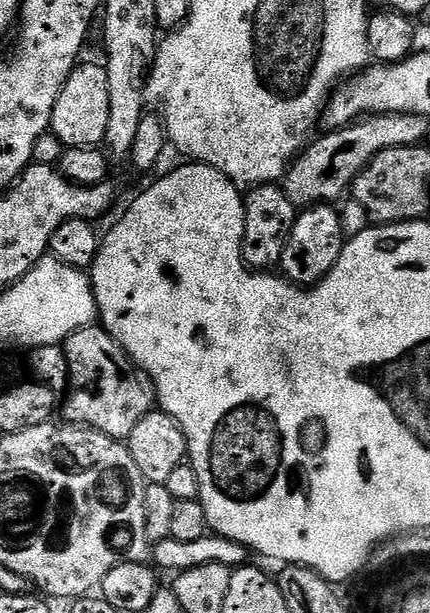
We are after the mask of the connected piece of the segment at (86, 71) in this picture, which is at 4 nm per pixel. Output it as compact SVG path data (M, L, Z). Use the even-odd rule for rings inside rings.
M79 63L68 74L68 82L60 90L54 103L49 131L63 149L98 148L108 130L108 78L101 63Z

